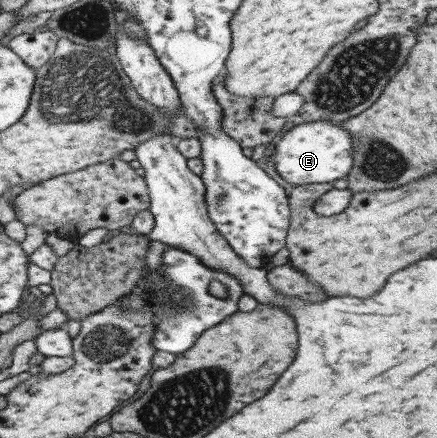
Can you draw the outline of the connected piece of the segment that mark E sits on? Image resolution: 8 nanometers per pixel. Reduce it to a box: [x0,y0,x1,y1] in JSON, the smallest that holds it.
[273,119,351,185]

